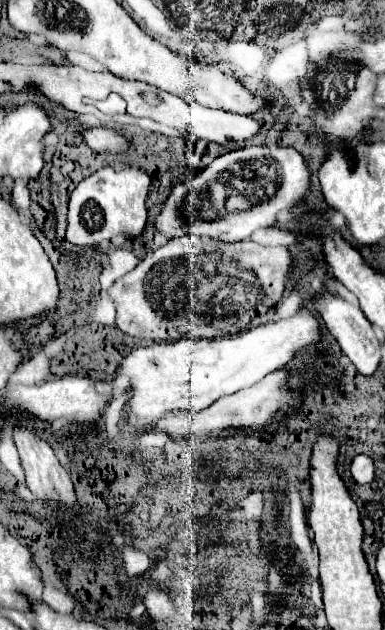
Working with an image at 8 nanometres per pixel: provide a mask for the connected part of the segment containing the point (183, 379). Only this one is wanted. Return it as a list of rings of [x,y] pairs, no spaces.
[[[301,310],[291,318],[245,330],[239,336],[235,334],[217,340],[185,338],[179,342],[159,342],[147,348],[137,348],[117,370],[129,376],[129,386],[133,390],[133,396],[127,402],[127,412],[137,420],[163,418],[173,410],[201,412],[219,398],[249,388],[267,374],[283,368],[297,350],[315,344],[319,338],[319,320],[309,310]]]

